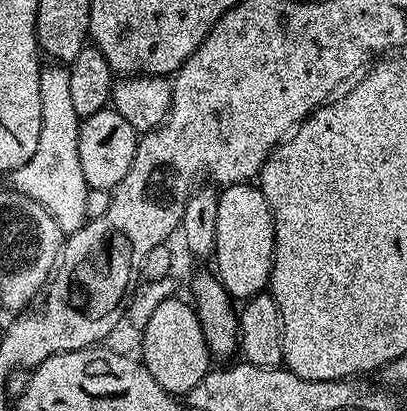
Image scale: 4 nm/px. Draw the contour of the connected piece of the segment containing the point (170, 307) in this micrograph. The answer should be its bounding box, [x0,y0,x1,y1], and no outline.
[140,295,212,395]

